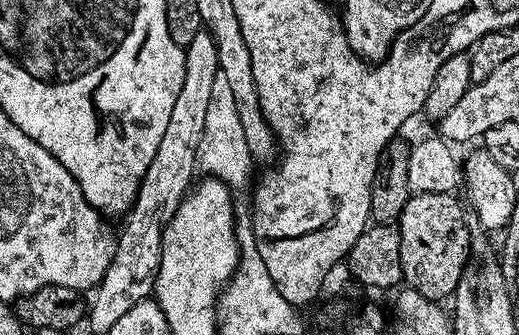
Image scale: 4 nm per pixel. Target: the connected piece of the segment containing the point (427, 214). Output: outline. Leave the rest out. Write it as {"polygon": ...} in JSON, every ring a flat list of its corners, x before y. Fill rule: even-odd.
{"polygon":[[413,193,398,222,402,239,403,284,437,303,443,302,443,297,451,298,465,280,464,268,468,265,468,255,473,252,474,233,468,230,468,221,458,198,451,193]]}

